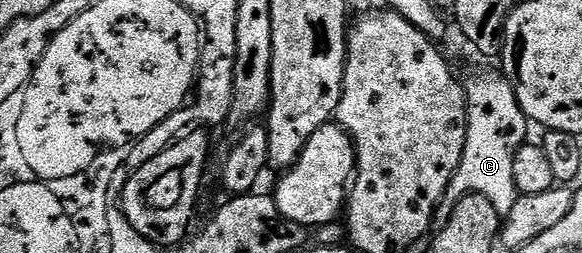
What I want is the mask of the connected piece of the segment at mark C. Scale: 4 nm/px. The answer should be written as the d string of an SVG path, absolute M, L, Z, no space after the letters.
M503 73L476 74L469 82L463 83L464 94L468 97L470 121L468 124L468 144L460 171L453 178L446 197L436 207L434 219L437 227L445 226L450 220L452 209L467 194L481 194L494 204L500 215L506 215L520 198L520 189L514 184L514 156L525 145L530 127L530 119L522 112L518 96Z

